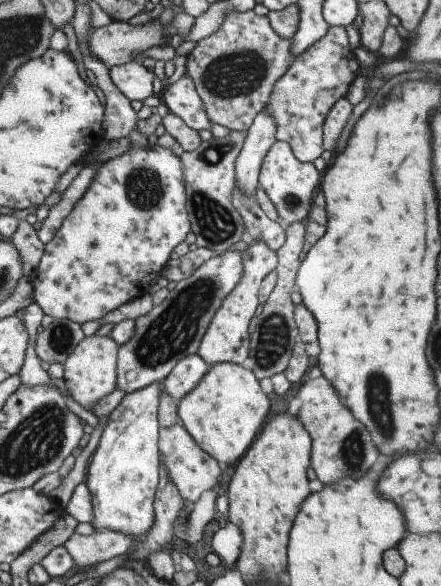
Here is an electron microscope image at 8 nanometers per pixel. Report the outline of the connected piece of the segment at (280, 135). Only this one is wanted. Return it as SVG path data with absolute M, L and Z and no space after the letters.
M330 27L329 32L319 42L309 46L307 52L297 56L297 60L294 60L287 72L279 78L266 106L267 110L273 114L273 120L277 124L277 141L287 142L295 158L300 162L313 163L323 154L323 126L327 114L341 98L347 96L349 87L359 75L359 68L354 50L349 45L345 27Z

